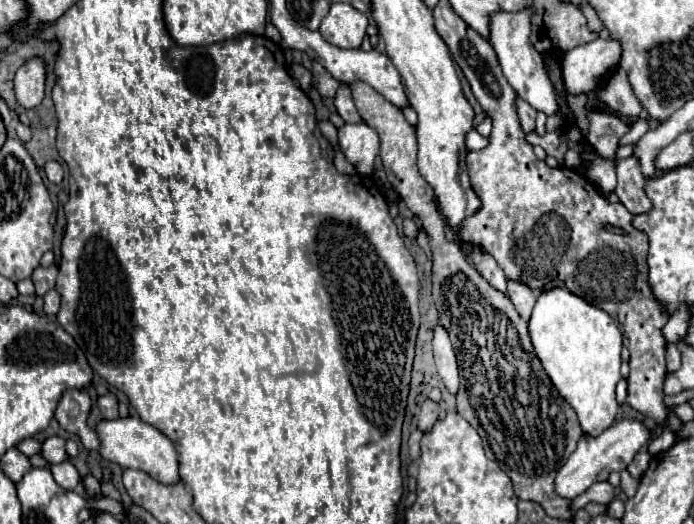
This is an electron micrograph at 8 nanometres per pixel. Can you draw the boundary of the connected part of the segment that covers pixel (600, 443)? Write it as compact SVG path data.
M624 418L620 422L614 422L610 428L606 428L600 436L588 436L584 434L578 442L578 448L570 454L566 464L556 472L554 478L554 492L562 498L574 500L576 496L584 494L594 482L608 480L610 472L624 470L636 456L636 452L650 440L652 432L644 426L642 420L636 418Z

